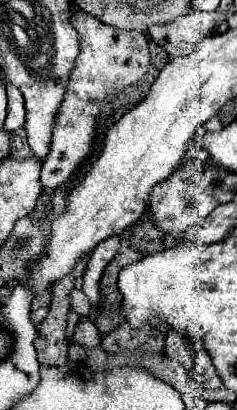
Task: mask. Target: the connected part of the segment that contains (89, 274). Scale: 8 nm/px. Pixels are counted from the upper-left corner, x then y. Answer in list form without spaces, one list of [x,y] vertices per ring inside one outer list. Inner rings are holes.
[[[110,236],[108,240],[100,242],[94,250],[92,250],[92,256],[90,256],[90,262],[88,262],[88,268],[84,272],[84,294],[92,300],[92,310],[96,310],[96,304],[98,304],[98,282],[100,282],[100,276],[106,268],[106,264],[116,256],[120,248],[120,238],[118,236]]]

